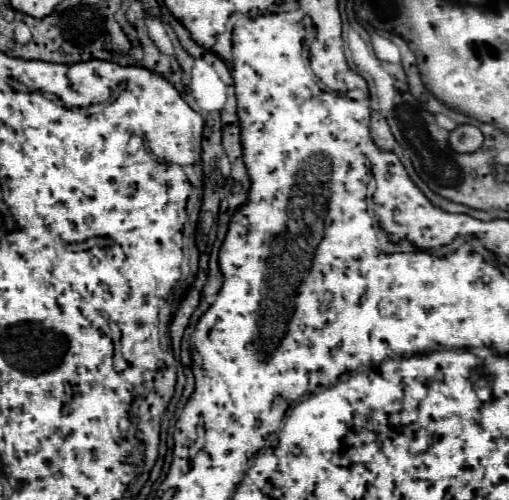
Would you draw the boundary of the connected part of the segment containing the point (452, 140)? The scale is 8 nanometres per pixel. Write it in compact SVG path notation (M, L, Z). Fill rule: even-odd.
M471 124L457 126L449 134L449 146L455 152L475 152L481 148L481 144L483 144L483 134L477 126L471 126Z

